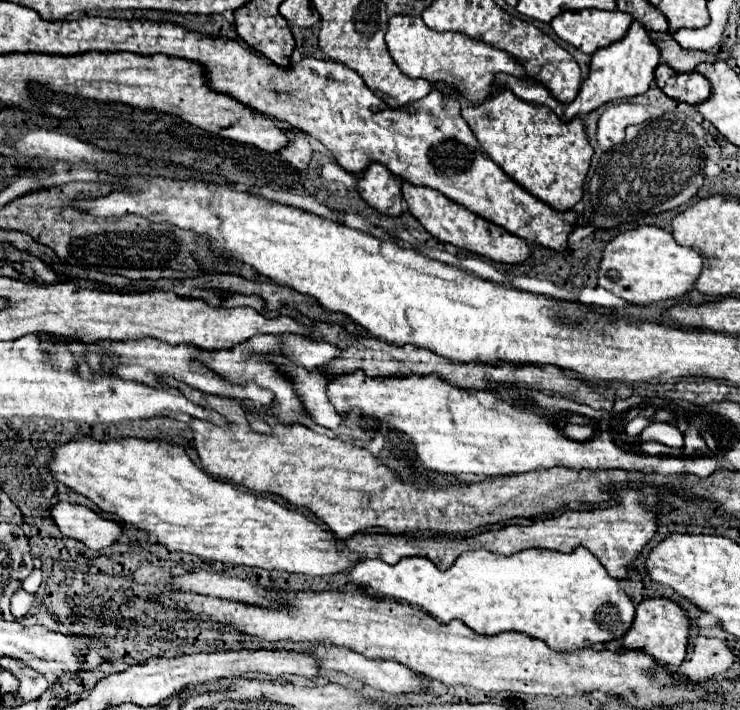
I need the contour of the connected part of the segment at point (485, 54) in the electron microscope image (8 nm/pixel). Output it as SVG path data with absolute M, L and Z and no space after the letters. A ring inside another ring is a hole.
M393 16L389 18L389 30L385 34L387 50L399 70L409 78L423 78L431 86L443 82L457 90L465 102L479 104L485 102L493 94L493 84L497 74L511 74L523 78L523 66L517 64L511 54L491 48L489 44L475 42L471 38L463 38L457 32L435 32L427 28L421 18L415 16Z

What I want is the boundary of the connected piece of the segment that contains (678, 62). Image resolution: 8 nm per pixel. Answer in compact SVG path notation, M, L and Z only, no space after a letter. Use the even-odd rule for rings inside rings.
M649 32L653 44L661 50L661 60L677 72L693 72L699 62L715 62L715 54L701 50L683 50L669 32Z

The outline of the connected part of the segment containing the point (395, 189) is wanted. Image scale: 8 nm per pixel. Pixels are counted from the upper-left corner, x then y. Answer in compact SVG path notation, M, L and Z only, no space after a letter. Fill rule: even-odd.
M371 164L359 180L361 198L385 216L401 216L401 180L393 176L383 164Z

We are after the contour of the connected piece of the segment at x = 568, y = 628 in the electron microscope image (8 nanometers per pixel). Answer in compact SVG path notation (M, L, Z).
M531 548L513 556L475 550L461 554L445 572L435 568L435 564L427 558L403 558L395 566L389 566L381 560L361 560L351 568L349 578L361 586L371 586L375 592L381 592L389 598L415 604L443 624L457 618L477 634L499 634L505 630L523 632L531 638L543 640L555 652L577 652L581 648L593 648L595 644L619 640L631 628L635 618L635 606L629 596L587 548L577 548L571 554Z

